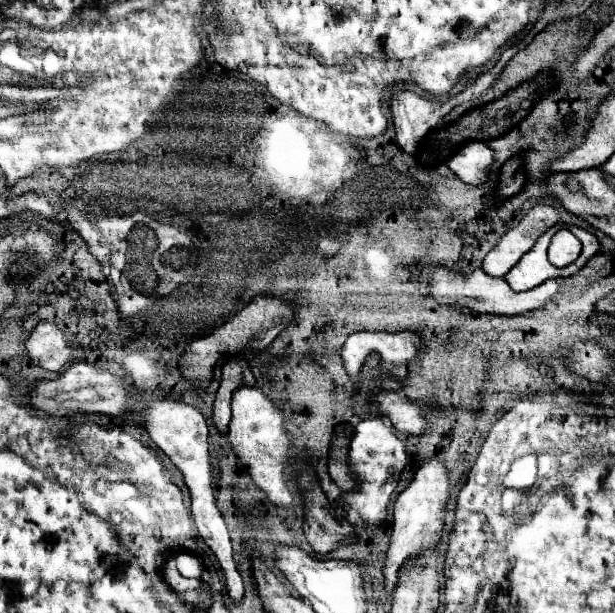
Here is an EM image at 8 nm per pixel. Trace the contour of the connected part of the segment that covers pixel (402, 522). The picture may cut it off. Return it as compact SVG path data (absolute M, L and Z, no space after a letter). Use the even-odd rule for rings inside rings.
M435 459L425 461L425 465L415 473L415 479L411 481L411 485L395 501L391 545L387 551L387 559L383 563L383 585L387 593L391 593L393 587L397 587L397 575L401 567L409 563L409 559L413 559L417 551L425 551L425 547L437 547L441 539L441 527L443 527L441 511L449 499L451 499L451 487L447 481L447 469Z

